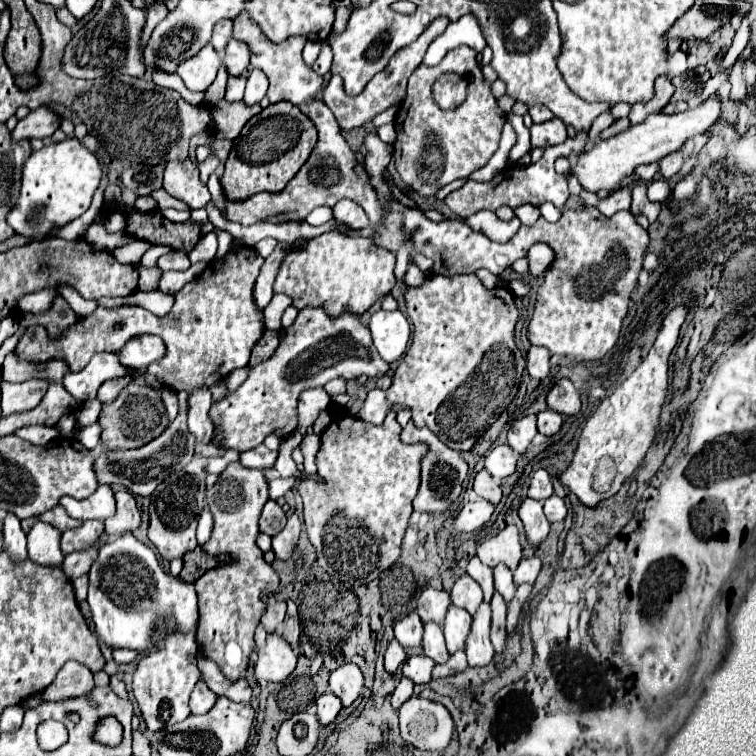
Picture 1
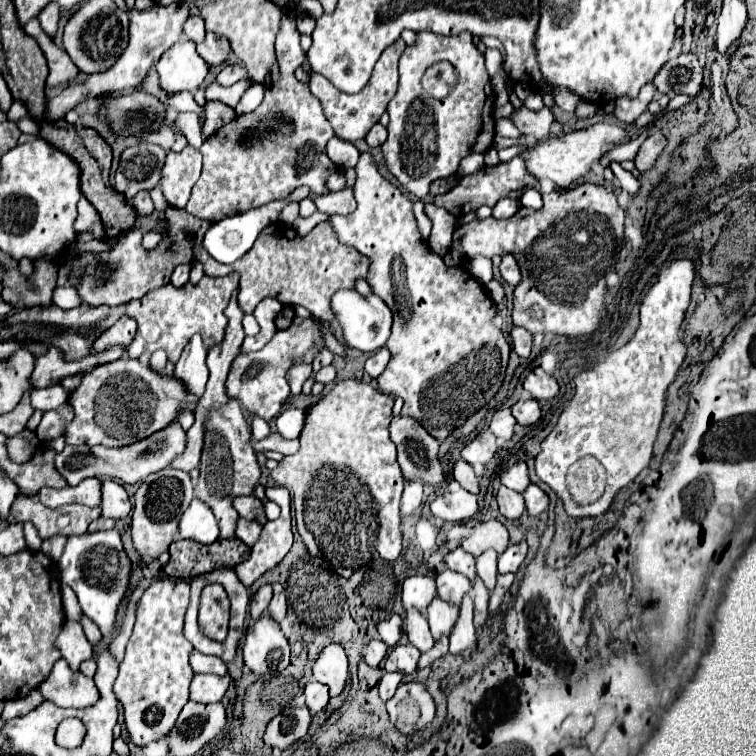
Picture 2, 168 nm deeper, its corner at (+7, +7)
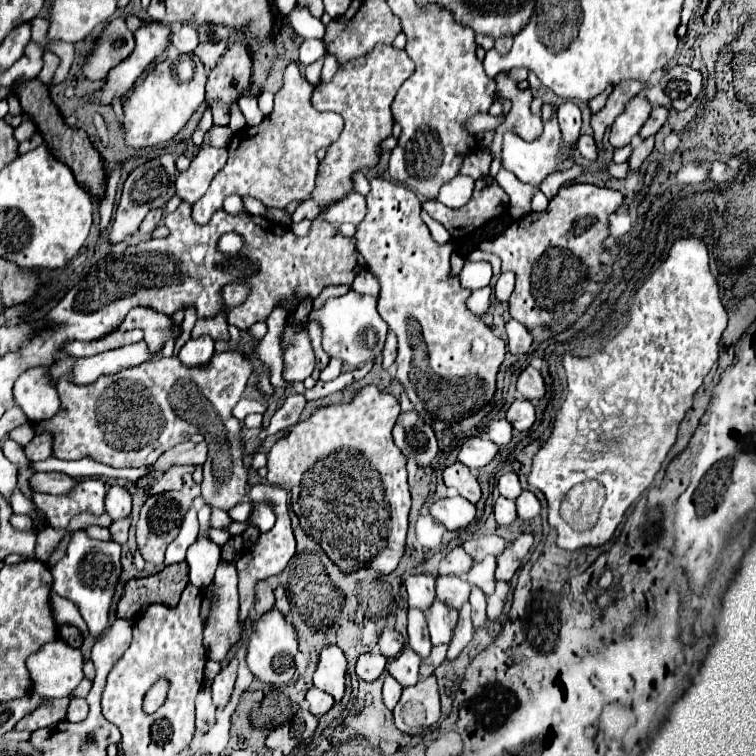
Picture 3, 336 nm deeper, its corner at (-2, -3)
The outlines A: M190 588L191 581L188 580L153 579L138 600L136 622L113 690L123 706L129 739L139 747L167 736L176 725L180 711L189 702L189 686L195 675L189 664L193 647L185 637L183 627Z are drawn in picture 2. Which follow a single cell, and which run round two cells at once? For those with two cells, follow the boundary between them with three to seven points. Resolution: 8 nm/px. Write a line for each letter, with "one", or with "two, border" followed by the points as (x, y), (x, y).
A: one

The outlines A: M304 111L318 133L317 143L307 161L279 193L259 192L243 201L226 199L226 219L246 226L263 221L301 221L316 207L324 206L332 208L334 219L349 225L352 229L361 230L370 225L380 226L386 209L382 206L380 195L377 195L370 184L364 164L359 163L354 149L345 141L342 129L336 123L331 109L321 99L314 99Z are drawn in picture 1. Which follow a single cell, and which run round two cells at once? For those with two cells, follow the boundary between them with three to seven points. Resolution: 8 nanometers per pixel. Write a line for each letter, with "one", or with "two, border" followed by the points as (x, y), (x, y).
A: two, border (332, 208), (341, 198), (348, 197), (363, 209), (372, 224)

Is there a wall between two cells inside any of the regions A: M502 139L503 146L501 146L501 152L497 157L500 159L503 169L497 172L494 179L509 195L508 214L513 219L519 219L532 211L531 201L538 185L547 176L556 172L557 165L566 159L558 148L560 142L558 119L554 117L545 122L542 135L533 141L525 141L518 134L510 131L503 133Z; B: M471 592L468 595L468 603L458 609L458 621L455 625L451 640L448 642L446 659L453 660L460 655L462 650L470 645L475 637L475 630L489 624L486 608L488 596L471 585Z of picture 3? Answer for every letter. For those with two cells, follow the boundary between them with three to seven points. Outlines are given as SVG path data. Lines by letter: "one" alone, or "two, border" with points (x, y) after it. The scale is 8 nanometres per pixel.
A: two, border (503, 169), (510, 171), (519, 180), (535, 188)
B: two, border (468, 602), (471, 623), (475, 629)

